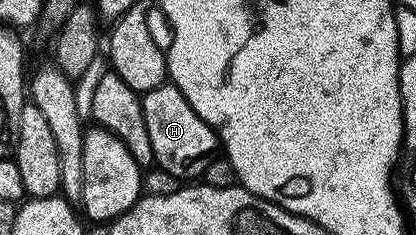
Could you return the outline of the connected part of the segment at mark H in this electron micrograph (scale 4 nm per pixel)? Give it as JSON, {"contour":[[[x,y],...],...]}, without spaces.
{"contour":[[[172,82],[144,93],[143,118],[147,118],[147,131],[151,134],[151,150],[155,150],[156,167],[167,174],[174,175],[182,182],[197,182],[204,177],[207,166],[218,159],[217,131],[207,126],[207,122],[203,122],[195,110],[191,110],[191,102],[183,98]]]}

